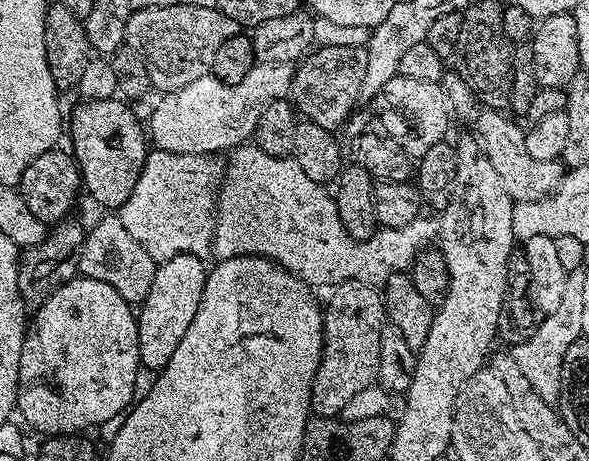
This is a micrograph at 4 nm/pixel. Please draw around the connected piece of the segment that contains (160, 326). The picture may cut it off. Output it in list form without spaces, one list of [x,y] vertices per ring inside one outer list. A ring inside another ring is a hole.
[[[181,253],[161,262],[154,271],[151,290],[142,301],[137,312],[138,358],[148,369],[160,371],[167,365],[180,339],[199,310],[200,299],[206,286],[207,265],[199,254]]]

